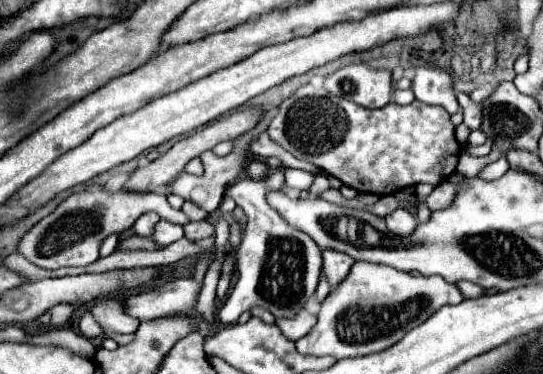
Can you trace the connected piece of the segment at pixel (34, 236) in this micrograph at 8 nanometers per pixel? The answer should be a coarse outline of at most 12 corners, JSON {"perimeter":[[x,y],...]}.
{"perimeter":[[89,187],[19,243],[43,269],[99,259],[111,233],[155,211],[187,225],[163,193]]}

